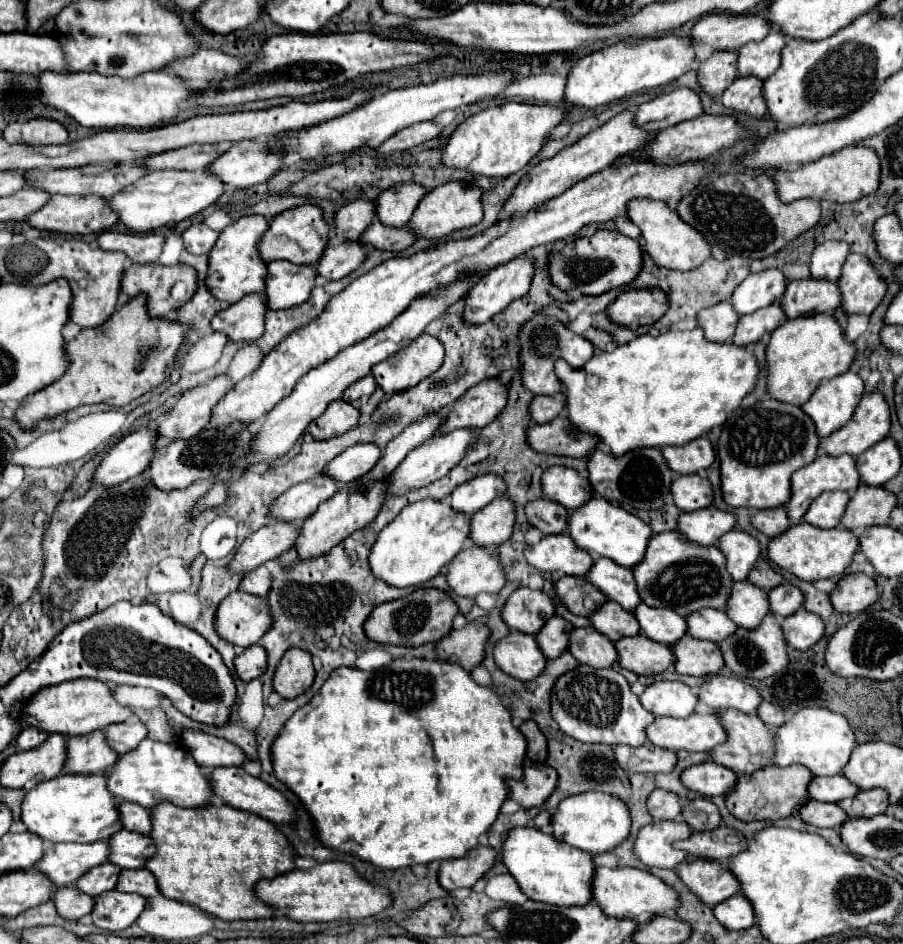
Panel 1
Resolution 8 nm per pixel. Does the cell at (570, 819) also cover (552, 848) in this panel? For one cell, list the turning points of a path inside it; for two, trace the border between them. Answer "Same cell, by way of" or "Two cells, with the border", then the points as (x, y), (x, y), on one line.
Two cells, with the border (553, 834), (557, 839), (565, 841), (571, 847), (578, 847), (594, 856)

